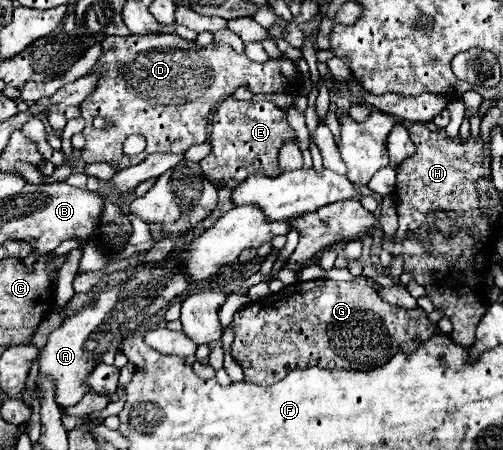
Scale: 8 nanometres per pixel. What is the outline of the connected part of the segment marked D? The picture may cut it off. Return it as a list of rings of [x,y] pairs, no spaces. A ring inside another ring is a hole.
[[[176,34],[108,36],[100,44],[104,52],[94,68],[102,68],[102,78],[94,94],[80,104],[86,120],[86,146],[82,148],[86,164],[118,160],[120,168],[128,168],[156,152],[184,154],[192,144],[206,140],[210,110],[244,84],[250,92],[298,96],[302,90],[296,62],[286,56],[254,62],[246,54],[236,54],[230,46],[198,46]],[[94,116],[112,120],[114,128],[96,130],[92,126]],[[130,134],[142,134],[146,138],[146,148],[138,156],[126,156],[122,152],[124,140]]]

